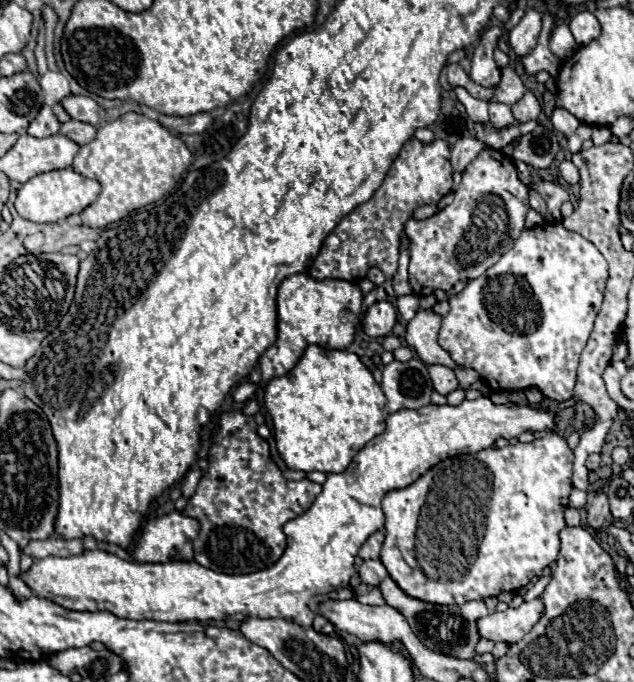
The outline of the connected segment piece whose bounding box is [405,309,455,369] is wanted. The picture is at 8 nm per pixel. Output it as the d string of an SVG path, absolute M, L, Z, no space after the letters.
M419 309L417 315L407 323L407 345L419 355L425 365L445 365L455 369L451 355L439 345L439 329L441 329L441 315L433 309Z

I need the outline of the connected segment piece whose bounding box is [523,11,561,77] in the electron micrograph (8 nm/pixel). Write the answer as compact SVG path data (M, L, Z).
M545 11L543 13L543 29L541 29L537 47L529 55L523 57L523 65L525 65L525 71L529 75L535 75L535 73L545 69L551 73L551 77L557 77L561 61L549 51L549 37L551 37L553 27L555 27L555 19L553 19L551 11Z

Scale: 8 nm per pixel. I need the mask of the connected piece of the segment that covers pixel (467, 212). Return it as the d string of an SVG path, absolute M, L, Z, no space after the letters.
M485 147L463 171L455 199L429 219L411 219L405 235L411 241L409 283L417 297L435 289L451 291L459 279L475 279L499 261L523 231L529 211L529 187L517 177L513 159L497 149Z

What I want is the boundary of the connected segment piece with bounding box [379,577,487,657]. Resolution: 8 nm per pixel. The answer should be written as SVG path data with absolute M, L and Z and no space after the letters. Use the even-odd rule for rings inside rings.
M385 577L379 583L379 591L383 595L383 599L387 601L387 605L399 609L399 613L405 615L405 619L409 621L409 625L415 629L415 635L429 647L435 649L439 653L451 653L453 657L475 657L475 645L479 641L477 629L475 629L475 621L479 617L487 615L487 607L483 601L469 601L467 605L453 605L453 607L445 607L445 605L427 605L423 601L415 601L413 597L407 597L397 585L395 581L391 581L391 577Z

